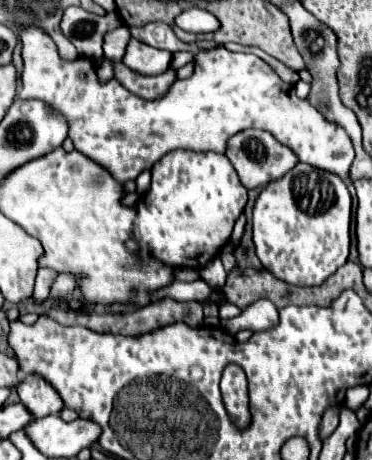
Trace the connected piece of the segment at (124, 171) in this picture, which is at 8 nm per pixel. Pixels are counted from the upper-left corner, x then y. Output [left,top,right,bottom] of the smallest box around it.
[19,25,355,183]

